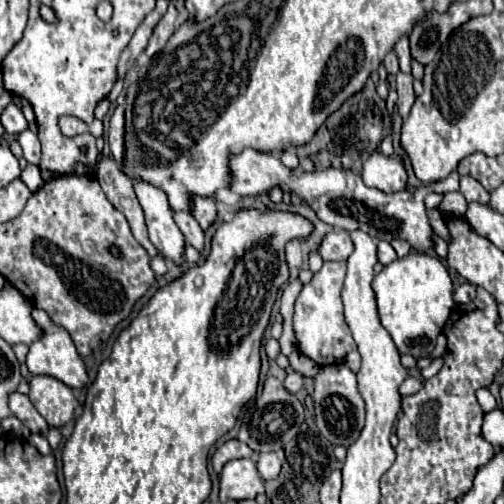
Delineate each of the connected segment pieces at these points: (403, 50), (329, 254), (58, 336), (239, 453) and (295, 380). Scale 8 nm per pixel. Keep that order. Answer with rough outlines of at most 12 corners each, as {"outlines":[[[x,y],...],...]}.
{"outlines":[[[406,36],[394,46],[400,70],[410,72],[412,58]],[[332,230],[320,244],[324,260],[346,260],[354,244],[348,230]],[[34,308],[46,328],[30,346],[26,366],[82,390],[86,366],[70,334]],[[240,440],[224,442],[212,456],[212,468],[234,458],[250,458],[254,452]],[[288,370],[284,388],[290,394],[302,390],[302,376]]]}

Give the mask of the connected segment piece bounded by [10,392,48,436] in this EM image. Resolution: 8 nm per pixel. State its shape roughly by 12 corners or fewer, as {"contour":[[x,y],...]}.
{"contour":[[10,394],[10,410],[32,434],[48,434],[46,420],[30,398]]}

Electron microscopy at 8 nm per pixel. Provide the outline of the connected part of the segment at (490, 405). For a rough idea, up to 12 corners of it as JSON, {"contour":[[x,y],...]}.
{"contour":[[486,388],[478,390],[484,412],[496,408],[496,398]]}

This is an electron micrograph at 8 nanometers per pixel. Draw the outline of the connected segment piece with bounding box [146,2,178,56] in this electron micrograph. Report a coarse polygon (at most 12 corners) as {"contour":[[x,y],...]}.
{"contour":[[170,2],[168,12],[156,24],[148,48],[154,56],[176,32],[178,10]]}

